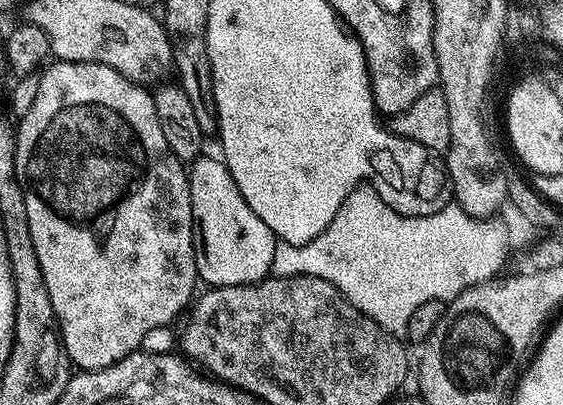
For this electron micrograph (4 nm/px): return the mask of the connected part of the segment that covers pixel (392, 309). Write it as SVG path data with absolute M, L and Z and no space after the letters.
M366 186L366 188L354 187L345 195L345 200L337 208L337 211L330 215L329 225L315 239L306 244L288 244L286 242L277 242L275 244L271 272L275 276L314 276L331 282L331 286L339 289L342 296L346 296L363 314L367 314L383 330L387 330L391 335L401 338L405 336L407 322L411 322L411 313L414 312L415 306L432 300L444 300L446 302L453 300L463 290L471 287L472 284L494 279L504 269L501 267L504 266L505 259L509 256L509 232L505 229L503 221L493 219L497 218L482 218L472 212L465 212L464 209L453 202L450 202L446 208L439 210L435 214L404 216L396 212L391 206L387 206L387 202L383 202L383 198L376 188L372 186Z

